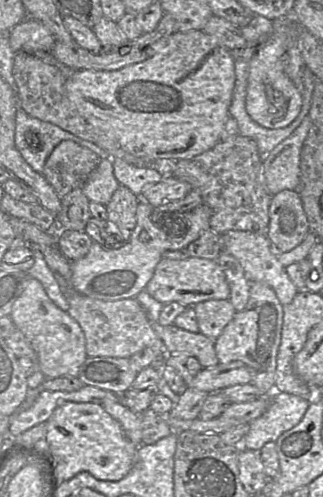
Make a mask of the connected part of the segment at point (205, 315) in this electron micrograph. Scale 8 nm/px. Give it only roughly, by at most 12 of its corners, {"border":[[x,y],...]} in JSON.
{"border":[[229,299],[194,305],[199,331],[216,340],[236,311]]}

